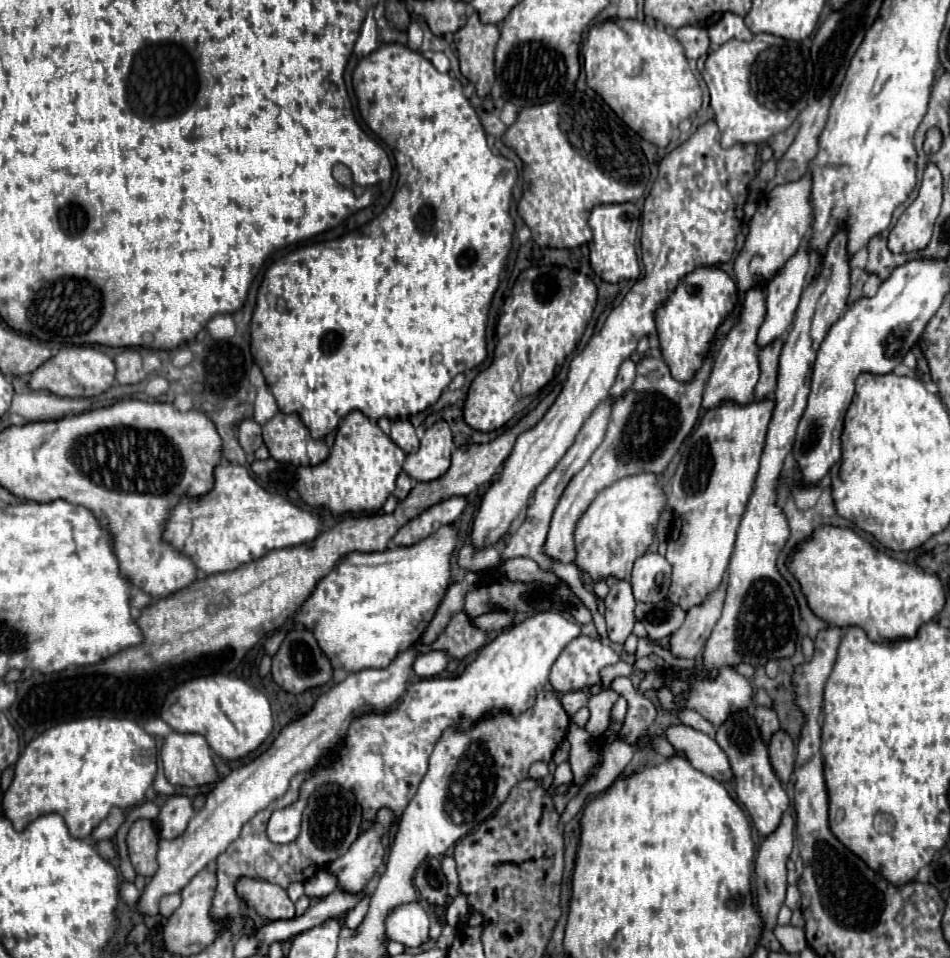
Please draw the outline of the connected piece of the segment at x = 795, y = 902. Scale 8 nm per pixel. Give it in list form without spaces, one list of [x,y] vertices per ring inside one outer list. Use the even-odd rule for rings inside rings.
[[[789,885],[789,887],[787,887],[785,905],[787,905],[789,909],[799,909],[799,907],[801,907],[801,895],[799,895],[799,891],[797,891],[795,885]]]

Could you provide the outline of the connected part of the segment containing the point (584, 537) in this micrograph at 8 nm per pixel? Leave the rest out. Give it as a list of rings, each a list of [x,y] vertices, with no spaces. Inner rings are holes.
[[[637,473],[633,477],[623,477],[601,491],[591,507],[585,511],[575,531],[577,567],[587,573],[593,581],[615,577],[629,579],[631,567],[637,557],[647,553],[653,543],[655,527],[659,515],[667,509],[667,493],[663,489],[661,477],[655,473]]]

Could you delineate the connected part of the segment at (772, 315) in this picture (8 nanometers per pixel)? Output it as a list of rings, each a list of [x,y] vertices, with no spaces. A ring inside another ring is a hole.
[[[807,249],[797,251],[787,263],[785,267],[771,279],[771,285],[767,285],[765,289],[765,305],[767,305],[767,313],[765,313],[765,321],[761,323],[761,329],[757,331],[757,345],[765,347],[769,345],[769,341],[775,341],[781,333],[785,333],[785,329],[791,325],[797,305],[799,305],[799,297],[803,287],[807,285],[807,275],[811,269],[811,253]]]

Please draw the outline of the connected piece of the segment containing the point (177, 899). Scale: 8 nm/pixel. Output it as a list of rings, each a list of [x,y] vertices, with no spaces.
[[[179,893],[165,895],[165,897],[159,901],[159,913],[165,915],[165,917],[169,917],[179,905],[181,905],[181,895],[179,895]]]

